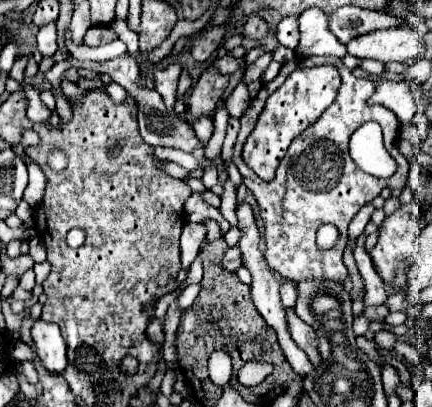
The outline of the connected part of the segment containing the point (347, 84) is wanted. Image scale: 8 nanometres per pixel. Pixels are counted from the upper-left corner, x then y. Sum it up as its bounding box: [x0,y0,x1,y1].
[233,56,409,282]

